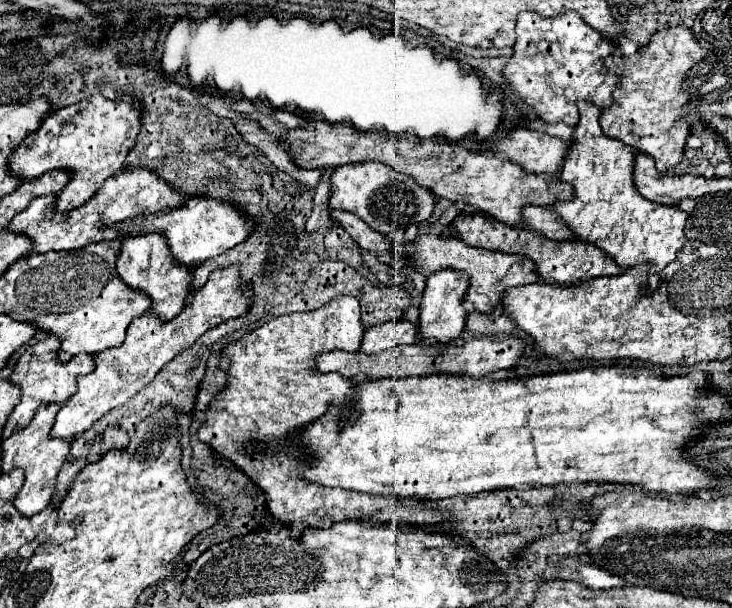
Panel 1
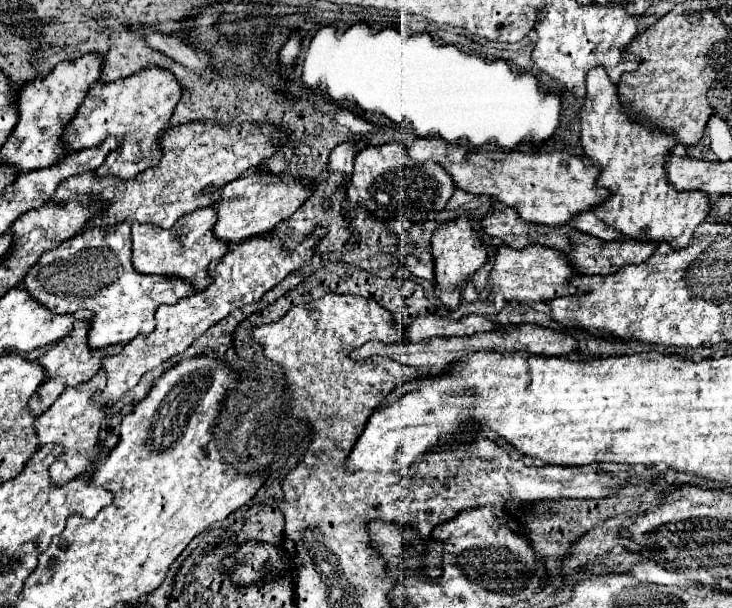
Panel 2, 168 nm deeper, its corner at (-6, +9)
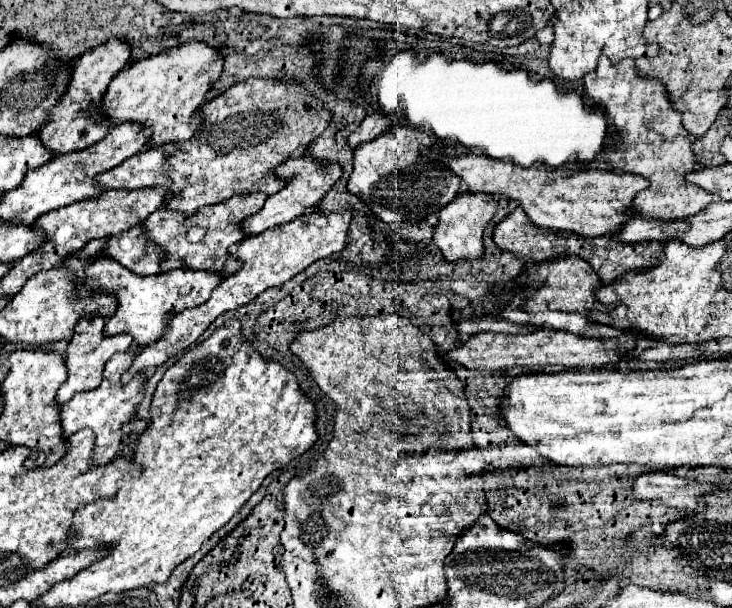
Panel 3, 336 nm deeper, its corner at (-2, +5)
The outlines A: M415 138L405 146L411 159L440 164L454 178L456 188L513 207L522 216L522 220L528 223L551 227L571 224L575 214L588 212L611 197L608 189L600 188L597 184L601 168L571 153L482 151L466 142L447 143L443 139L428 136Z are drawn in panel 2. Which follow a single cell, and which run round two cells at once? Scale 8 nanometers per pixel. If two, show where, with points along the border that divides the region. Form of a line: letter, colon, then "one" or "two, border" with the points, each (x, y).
A: one

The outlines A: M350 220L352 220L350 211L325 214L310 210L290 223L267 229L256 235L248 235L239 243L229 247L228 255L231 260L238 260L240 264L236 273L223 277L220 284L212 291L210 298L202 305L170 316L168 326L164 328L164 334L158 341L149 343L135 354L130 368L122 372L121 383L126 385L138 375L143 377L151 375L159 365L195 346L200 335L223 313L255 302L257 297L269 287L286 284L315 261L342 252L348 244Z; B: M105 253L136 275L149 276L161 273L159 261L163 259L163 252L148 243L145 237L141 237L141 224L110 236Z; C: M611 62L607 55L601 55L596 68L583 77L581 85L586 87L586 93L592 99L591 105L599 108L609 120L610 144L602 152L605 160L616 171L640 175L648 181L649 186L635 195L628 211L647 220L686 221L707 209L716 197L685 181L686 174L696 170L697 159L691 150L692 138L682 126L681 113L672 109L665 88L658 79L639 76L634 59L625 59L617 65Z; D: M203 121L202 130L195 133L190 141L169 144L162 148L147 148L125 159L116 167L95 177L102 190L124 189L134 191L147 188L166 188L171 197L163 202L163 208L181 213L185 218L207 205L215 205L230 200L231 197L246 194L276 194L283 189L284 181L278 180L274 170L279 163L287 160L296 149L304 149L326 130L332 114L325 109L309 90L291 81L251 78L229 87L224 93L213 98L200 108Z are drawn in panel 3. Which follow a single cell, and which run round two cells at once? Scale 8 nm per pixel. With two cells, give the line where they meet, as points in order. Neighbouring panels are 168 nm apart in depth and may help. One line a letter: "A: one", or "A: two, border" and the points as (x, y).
A: one
B: one
C: one
D: one

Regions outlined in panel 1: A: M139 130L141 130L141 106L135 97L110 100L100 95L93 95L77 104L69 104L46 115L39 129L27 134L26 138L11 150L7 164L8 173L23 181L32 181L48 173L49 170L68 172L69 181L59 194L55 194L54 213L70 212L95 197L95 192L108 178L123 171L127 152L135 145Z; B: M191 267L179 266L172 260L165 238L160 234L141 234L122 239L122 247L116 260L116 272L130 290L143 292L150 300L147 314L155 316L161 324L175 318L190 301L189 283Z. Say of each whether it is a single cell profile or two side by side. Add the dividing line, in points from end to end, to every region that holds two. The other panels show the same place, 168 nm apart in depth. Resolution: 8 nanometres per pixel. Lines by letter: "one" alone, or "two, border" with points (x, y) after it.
A: one
B: one

